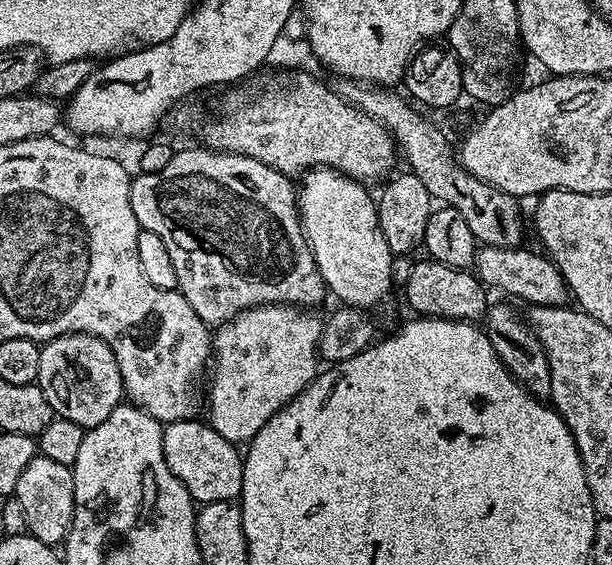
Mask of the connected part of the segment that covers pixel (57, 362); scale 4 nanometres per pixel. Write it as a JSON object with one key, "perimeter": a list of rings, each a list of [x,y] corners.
{"perimeter":[[[64,334],[44,343],[35,385],[47,396],[56,417],[75,420],[86,428],[103,424],[123,402],[119,364],[115,364],[111,348],[93,334]]]}

